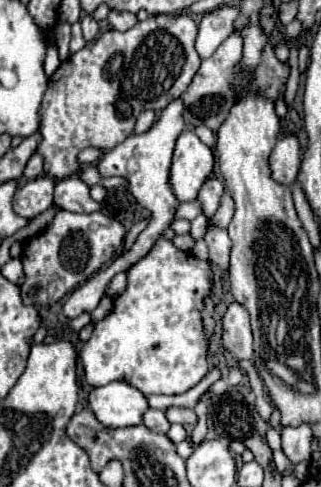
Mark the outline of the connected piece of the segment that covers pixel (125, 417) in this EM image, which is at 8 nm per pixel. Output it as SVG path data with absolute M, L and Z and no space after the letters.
M113 381L109 385L93 389L89 393L89 407L91 407L93 415L97 417L97 421L103 423L105 427L131 427L131 425L139 425L141 423L141 415L149 409L145 395L141 395L141 391L137 391L135 387L131 387L125 381Z

